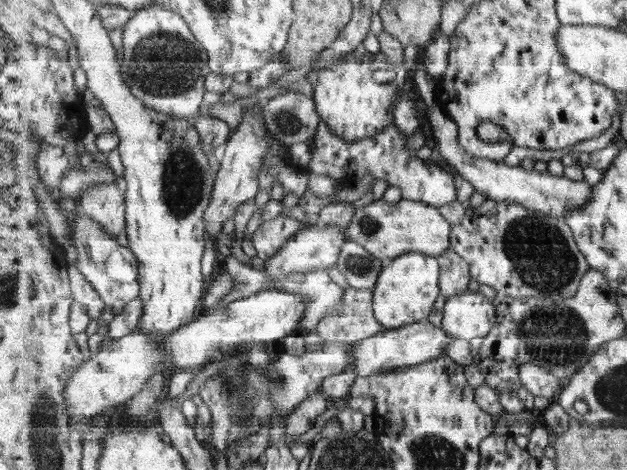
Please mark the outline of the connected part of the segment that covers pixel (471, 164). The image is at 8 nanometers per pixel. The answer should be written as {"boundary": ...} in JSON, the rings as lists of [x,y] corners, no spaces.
{"boundary":[[[439,105],[427,106],[425,118],[431,126],[433,140],[438,144],[441,156],[453,166],[459,175],[463,175],[477,191],[486,194],[497,202],[510,200],[518,202],[529,210],[544,213],[553,218],[565,219],[574,210],[586,205],[592,199],[592,186],[584,181],[573,181],[564,175],[555,176],[549,172],[541,173],[525,170],[521,165],[509,166],[503,161],[477,158],[460,147],[458,126]]]}

